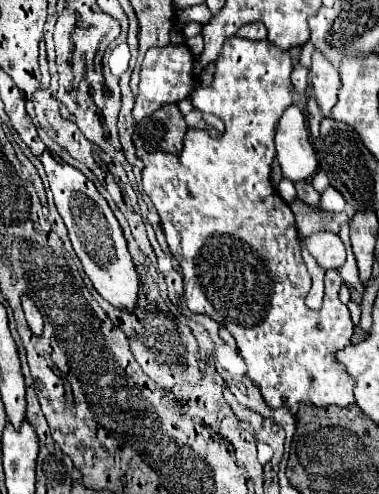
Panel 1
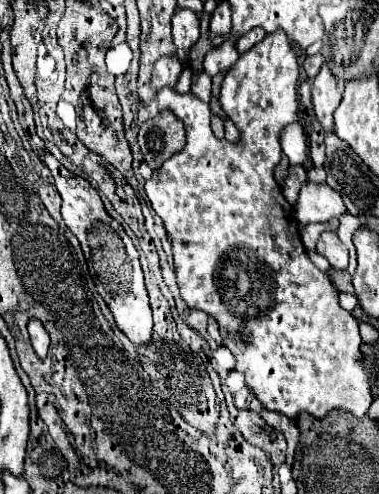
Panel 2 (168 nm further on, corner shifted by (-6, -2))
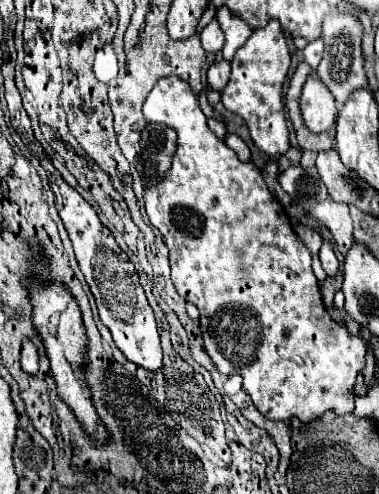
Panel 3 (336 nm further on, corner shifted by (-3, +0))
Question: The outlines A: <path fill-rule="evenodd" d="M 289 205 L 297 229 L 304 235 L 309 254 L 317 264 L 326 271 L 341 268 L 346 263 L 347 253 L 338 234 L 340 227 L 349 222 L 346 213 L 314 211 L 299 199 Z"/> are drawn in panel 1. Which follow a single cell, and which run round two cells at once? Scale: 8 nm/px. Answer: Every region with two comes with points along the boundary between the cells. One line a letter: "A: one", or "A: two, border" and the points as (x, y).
A: two, border (337, 234), (321, 230), (305, 237)

